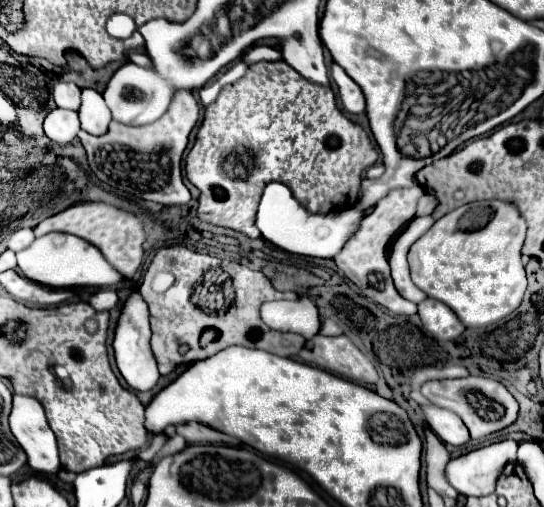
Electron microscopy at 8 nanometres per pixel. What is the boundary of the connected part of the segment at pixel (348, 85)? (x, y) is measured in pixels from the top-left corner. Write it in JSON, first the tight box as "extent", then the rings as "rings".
{"extent":[331,65,365,113],"rings":[[[339,65],[331,67],[331,75],[333,75],[333,81],[339,85],[339,97],[341,97],[343,107],[349,113],[363,113],[365,111],[365,95],[361,91],[361,87]]]}

